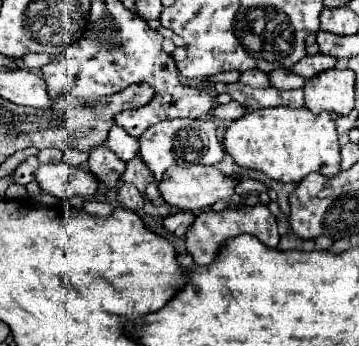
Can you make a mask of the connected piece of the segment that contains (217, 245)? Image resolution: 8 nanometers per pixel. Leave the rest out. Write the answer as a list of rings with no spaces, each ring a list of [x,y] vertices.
[[[254,205],[254,207],[242,207],[242,209],[224,209],[220,213],[208,209],[208,211],[200,211],[196,215],[194,225],[188,229],[186,233],[186,247],[188,253],[194,257],[196,265],[212,265],[220,253],[220,249],[224,247],[224,243],[232,237],[238,237],[242,233],[252,233],[256,235],[266,247],[276,249],[280,235],[278,235],[278,223],[276,217],[268,211],[266,205]]]

